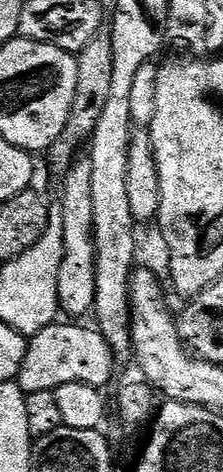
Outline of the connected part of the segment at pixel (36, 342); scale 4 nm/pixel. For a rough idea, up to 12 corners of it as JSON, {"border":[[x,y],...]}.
{"border":[[55,322],[29,337],[27,394],[107,387],[114,352],[97,327]]}

